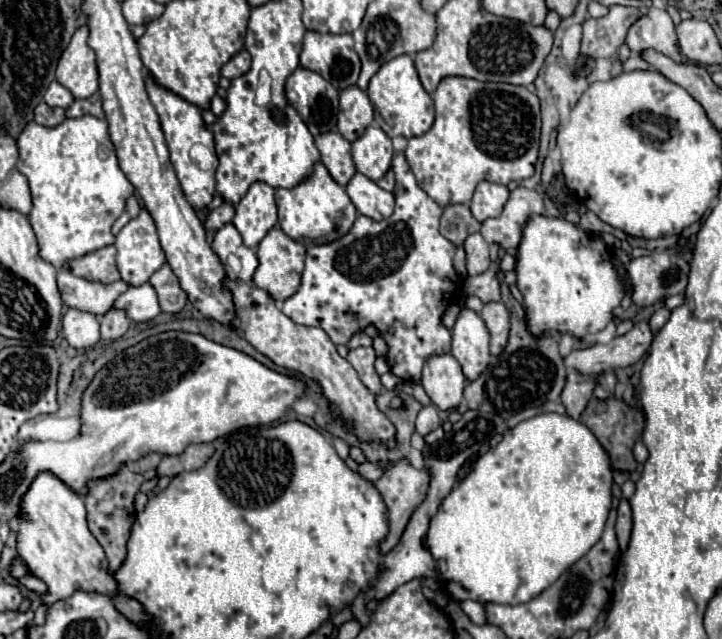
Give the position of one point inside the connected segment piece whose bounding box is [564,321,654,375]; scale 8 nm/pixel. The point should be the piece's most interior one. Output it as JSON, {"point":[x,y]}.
{"point":[622,351]}

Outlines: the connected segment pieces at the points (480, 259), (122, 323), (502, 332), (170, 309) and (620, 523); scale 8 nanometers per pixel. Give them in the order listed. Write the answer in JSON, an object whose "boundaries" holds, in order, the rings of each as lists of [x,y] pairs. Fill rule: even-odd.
{"boundaries":[[[[472,233],[466,239],[464,249],[466,249],[468,275],[480,275],[490,267],[490,249],[480,233]]],[[[110,309],[102,319],[100,319],[100,333],[102,333],[102,339],[104,341],[116,341],[120,339],[126,331],[128,331],[128,325],[130,325],[130,319],[126,317],[124,311],[118,311],[118,309]]],[[[486,303],[484,309],[480,311],[482,321],[486,323],[490,331],[490,353],[496,357],[502,353],[508,341],[508,331],[510,331],[510,319],[508,319],[508,309],[504,303]]],[[[168,265],[160,267],[150,277],[150,285],[156,289],[160,299],[160,309],[164,313],[178,313],[186,305],[186,293],[180,289],[178,279]]],[[[622,499],[618,507],[618,519],[616,519],[616,537],[618,537],[618,545],[622,553],[628,549],[630,533],[632,533],[632,511],[630,511],[628,501]]]]}

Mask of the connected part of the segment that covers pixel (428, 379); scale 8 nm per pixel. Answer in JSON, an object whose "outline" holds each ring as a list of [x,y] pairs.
{"outline":[[[434,355],[424,363],[422,387],[442,411],[452,411],[464,399],[466,377],[452,355]]]}

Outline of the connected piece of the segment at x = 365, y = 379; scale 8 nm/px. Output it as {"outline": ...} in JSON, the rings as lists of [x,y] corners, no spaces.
{"outline":[[[358,347],[358,349],[350,349],[348,353],[348,363],[358,371],[362,383],[374,393],[382,393],[382,383],[380,383],[380,375],[376,373],[374,369],[374,361],[376,361],[376,355],[374,355],[374,349],[372,347]]]}

